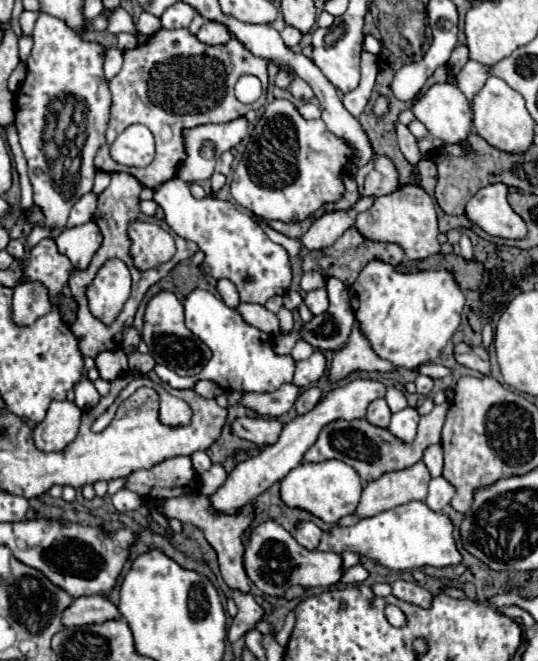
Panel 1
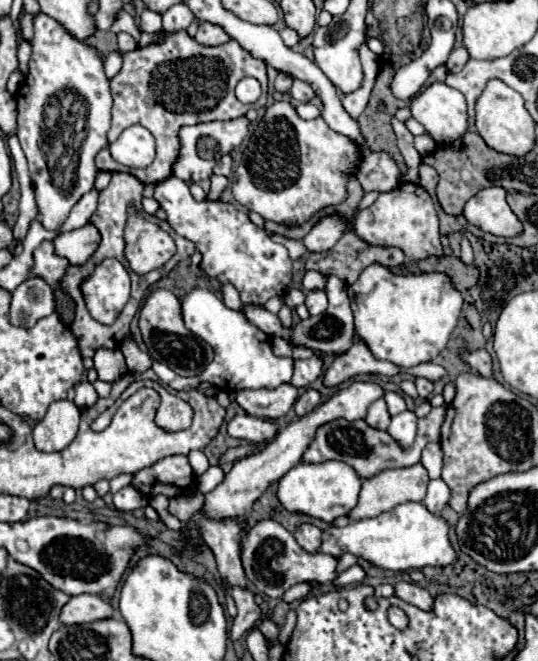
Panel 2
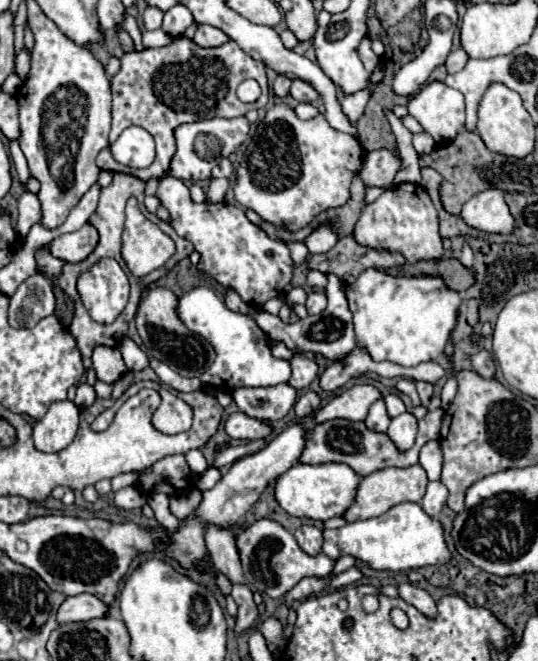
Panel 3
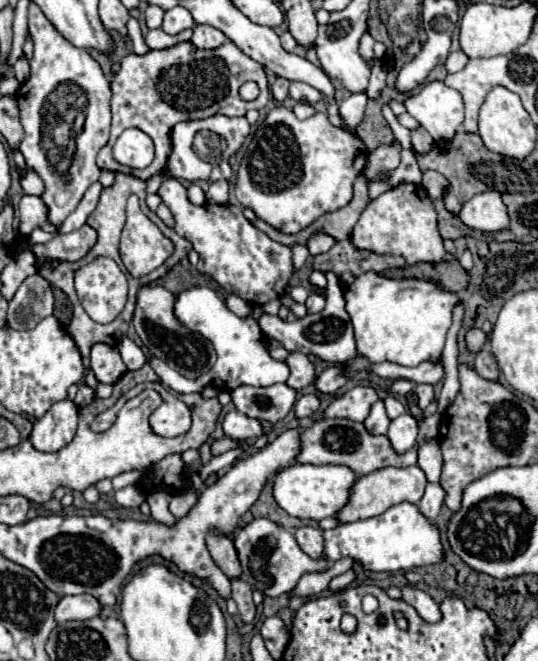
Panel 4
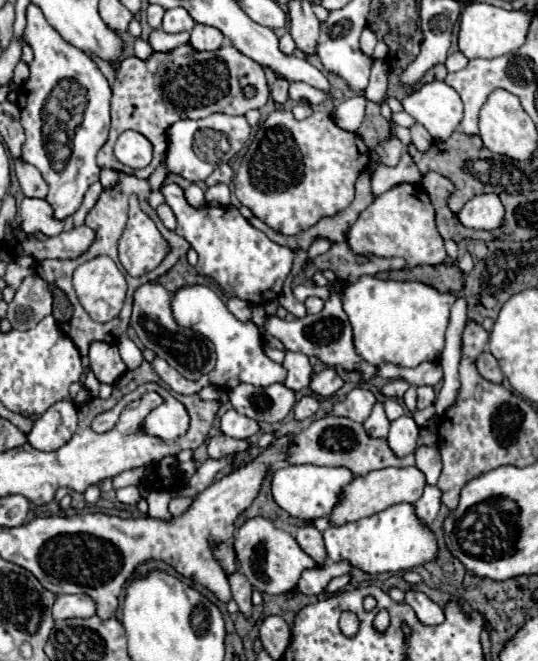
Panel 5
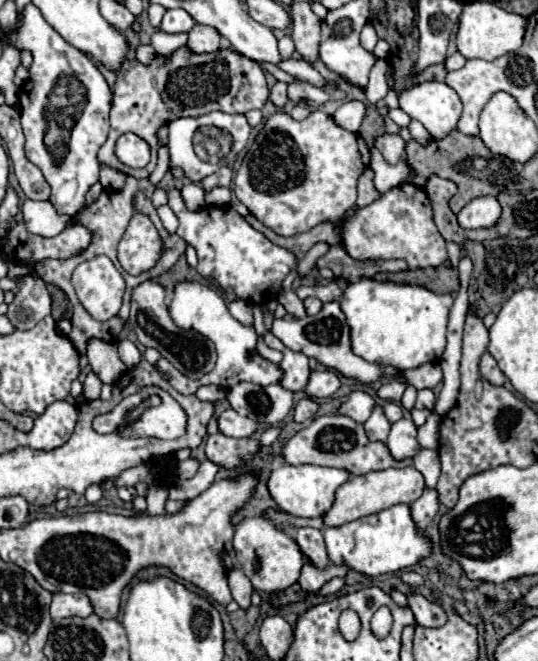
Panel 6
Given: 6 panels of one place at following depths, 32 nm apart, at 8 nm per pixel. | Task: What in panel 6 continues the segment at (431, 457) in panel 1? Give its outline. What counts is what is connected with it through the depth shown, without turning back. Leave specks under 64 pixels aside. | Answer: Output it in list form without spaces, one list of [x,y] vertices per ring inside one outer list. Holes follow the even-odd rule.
[[[420,448],[420,452],[414,456],[414,468],[418,472],[422,472],[426,486],[434,488],[440,476],[440,456],[436,450],[428,450],[428,448]]]

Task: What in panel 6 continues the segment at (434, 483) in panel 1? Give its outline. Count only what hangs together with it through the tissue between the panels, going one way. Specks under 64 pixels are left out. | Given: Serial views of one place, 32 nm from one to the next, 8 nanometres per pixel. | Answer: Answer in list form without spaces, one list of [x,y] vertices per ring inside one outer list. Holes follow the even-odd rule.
[[[426,488],[424,490],[424,494],[416,500],[416,502],[412,502],[412,518],[416,520],[416,524],[418,524],[418,528],[426,528],[432,520],[434,520],[434,516],[436,516],[436,512],[438,512],[438,492],[436,492],[436,488]]]

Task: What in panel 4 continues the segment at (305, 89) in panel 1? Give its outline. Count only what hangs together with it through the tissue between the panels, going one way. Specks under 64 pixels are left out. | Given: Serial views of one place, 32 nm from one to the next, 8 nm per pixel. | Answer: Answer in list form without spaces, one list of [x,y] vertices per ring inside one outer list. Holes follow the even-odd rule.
[[[292,82],[290,96],[296,102],[308,102],[308,104],[316,104],[318,100],[322,100],[320,92],[316,92],[316,88],[312,88],[310,84],[304,84],[304,82]]]

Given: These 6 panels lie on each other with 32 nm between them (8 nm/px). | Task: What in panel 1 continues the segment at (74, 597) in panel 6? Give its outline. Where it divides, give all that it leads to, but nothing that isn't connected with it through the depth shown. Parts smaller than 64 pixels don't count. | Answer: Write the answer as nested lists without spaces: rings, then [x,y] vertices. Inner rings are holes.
[[[80,596],[72,602],[72,608],[64,612],[64,626],[86,626],[104,624],[108,620],[118,620],[122,614],[104,596]]]

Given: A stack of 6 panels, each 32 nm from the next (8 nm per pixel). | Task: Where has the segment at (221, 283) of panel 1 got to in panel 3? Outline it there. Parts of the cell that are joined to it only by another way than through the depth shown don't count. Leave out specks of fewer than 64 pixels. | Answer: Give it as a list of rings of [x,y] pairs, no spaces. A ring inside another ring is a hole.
[[[226,288],[224,302],[226,302],[226,306],[228,306],[230,310],[234,310],[234,312],[240,312],[240,314],[244,314],[244,312],[248,310],[248,304],[244,304],[244,302],[240,300],[238,292],[236,292],[236,290],[232,290],[232,288]]]

